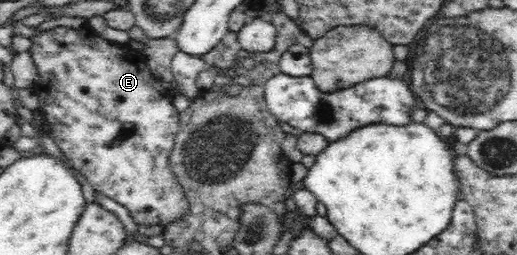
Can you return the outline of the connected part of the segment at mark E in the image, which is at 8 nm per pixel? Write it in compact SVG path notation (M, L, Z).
M84 24L78 29L59 26L46 31L40 31L38 35L34 35L31 40L32 43L29 49L30 56L32 56L34 64L36 64L38 74L40 74L40 81L37 83L39 86L38 91L40 96L44 97L43 100L46 101L46 105L44 105L46 126L55 144L61 149L69 163L84 175L95 192L112 199L114 203L126 207L128 212L130 212L130 216L134 219L134 222L144 228L145 224L166 225L182 218L182 215L184 215L188 209L187 198L183 192L183 188L179 186L174 172L169 168L169 155L174 147L177 133L180 131L179 125L181 123L179 112L173 107L173 97L169 94L167 89L161 85L161 81L153 76L149 65L144 63L142 59L128 59L128 57L120 57L120 55L106 55L106 53L102 51L102 47L110 47L110 41L102 39L88 24Z

